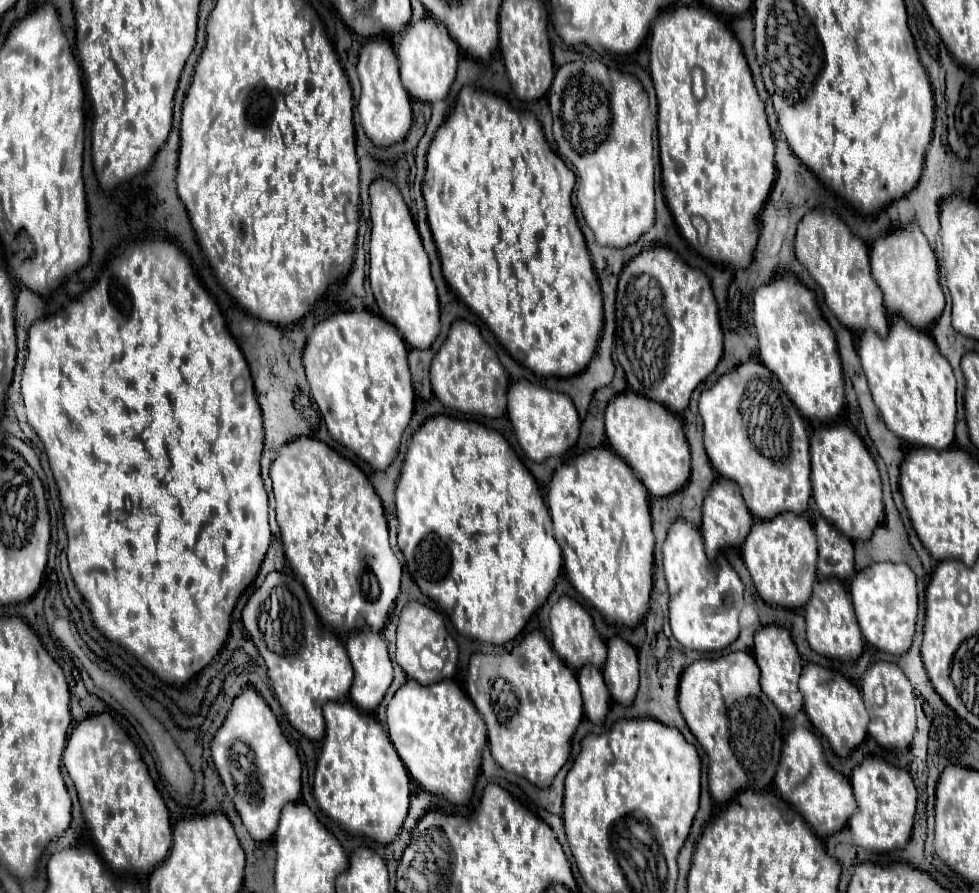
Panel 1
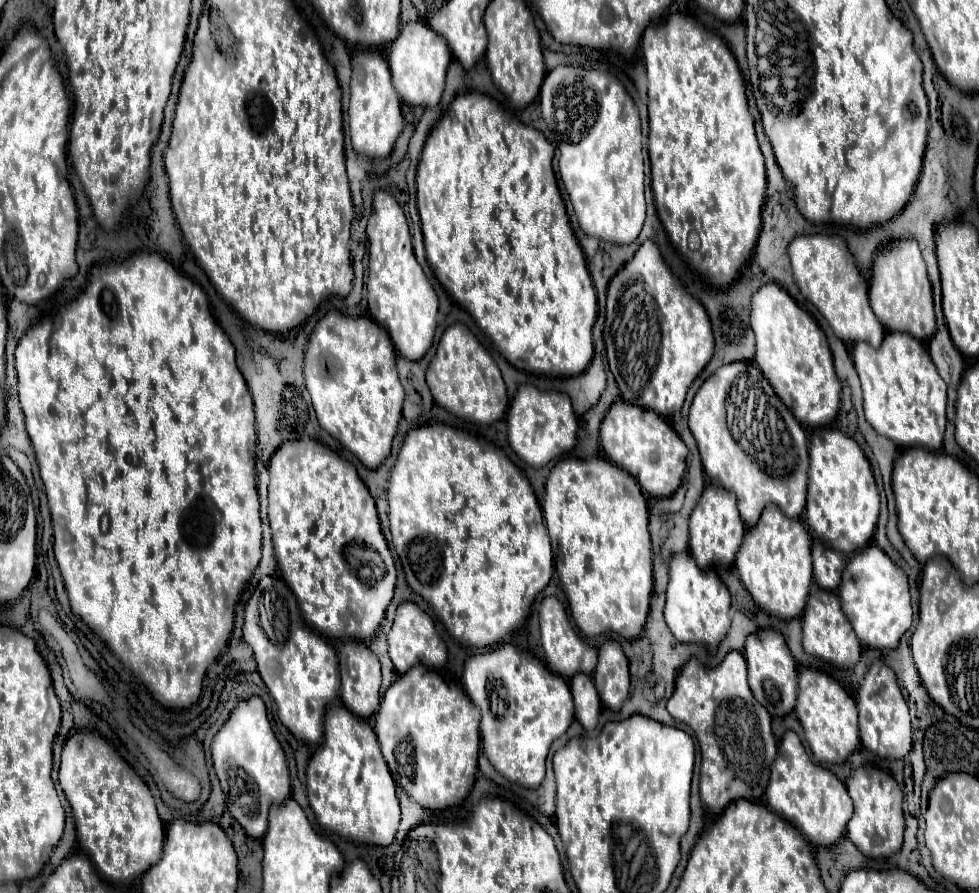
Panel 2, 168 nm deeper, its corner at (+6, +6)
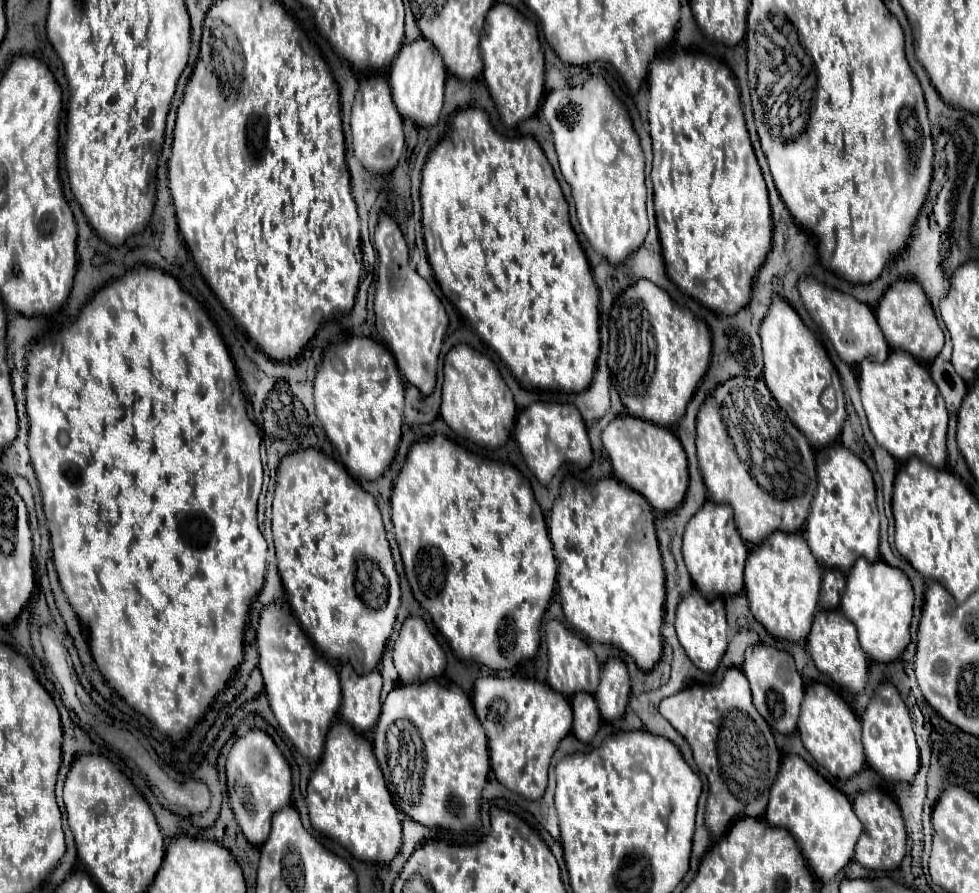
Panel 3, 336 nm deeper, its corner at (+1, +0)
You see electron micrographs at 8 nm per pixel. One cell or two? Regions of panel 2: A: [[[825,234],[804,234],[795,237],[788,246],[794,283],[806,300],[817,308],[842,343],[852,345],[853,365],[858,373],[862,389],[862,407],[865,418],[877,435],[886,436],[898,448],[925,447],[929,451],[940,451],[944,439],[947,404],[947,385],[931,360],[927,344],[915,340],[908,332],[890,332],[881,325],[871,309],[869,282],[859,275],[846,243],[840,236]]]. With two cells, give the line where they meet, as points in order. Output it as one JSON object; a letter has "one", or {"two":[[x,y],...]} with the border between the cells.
{"A":{"two":[[887,332],[880,345],[876,348],[861,341],[851,344]]}}

